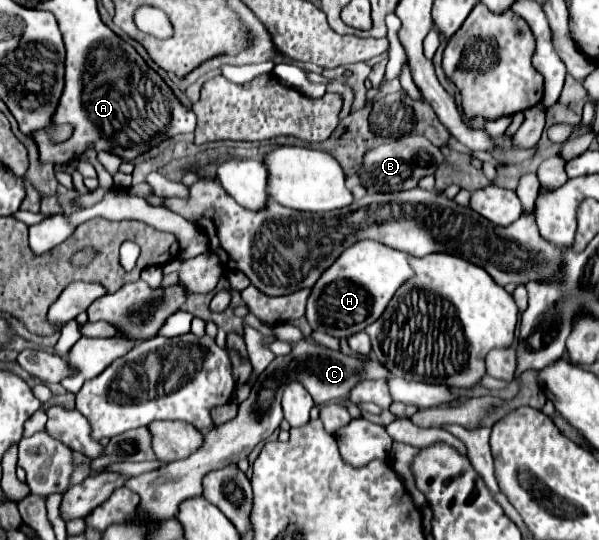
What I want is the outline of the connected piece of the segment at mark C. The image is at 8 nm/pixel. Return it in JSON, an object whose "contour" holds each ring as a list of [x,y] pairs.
{"contour":[[[303,338],[291,348],[287,356],[277,356],[267,366],[267,370],[259,374],[259,380],[251,388],[249,398],[239,404],[237,416],[231,422],[225,422],[223,426],[209,430],[205,434],[205,446],[197,450],[197,454],[191,454],[189,458],[185,458],[185,462],[171,462],[161,470],[151,470],[135,478],[129,478],[125,486],[141,496],[141,508],[145,508],[145,514],[149,512],[149,518],[175,516],[179,512],[181,502],[203,494],[201,482],[205,474],[229,464],[237,464],[239,460],[247,458],[261,440],[269,438],[279,428],[283,420],[281,396],[287,384],[301,382],[313,394],[315,404],[327,404],[331,400],[347,396],[353,390],[353,386],[357,386],[357,382],[377,378],[389,378],[389,370],[377,358],[347,356],[341,350],[331,350],[323,344],[313,342],[311,338]]]}

